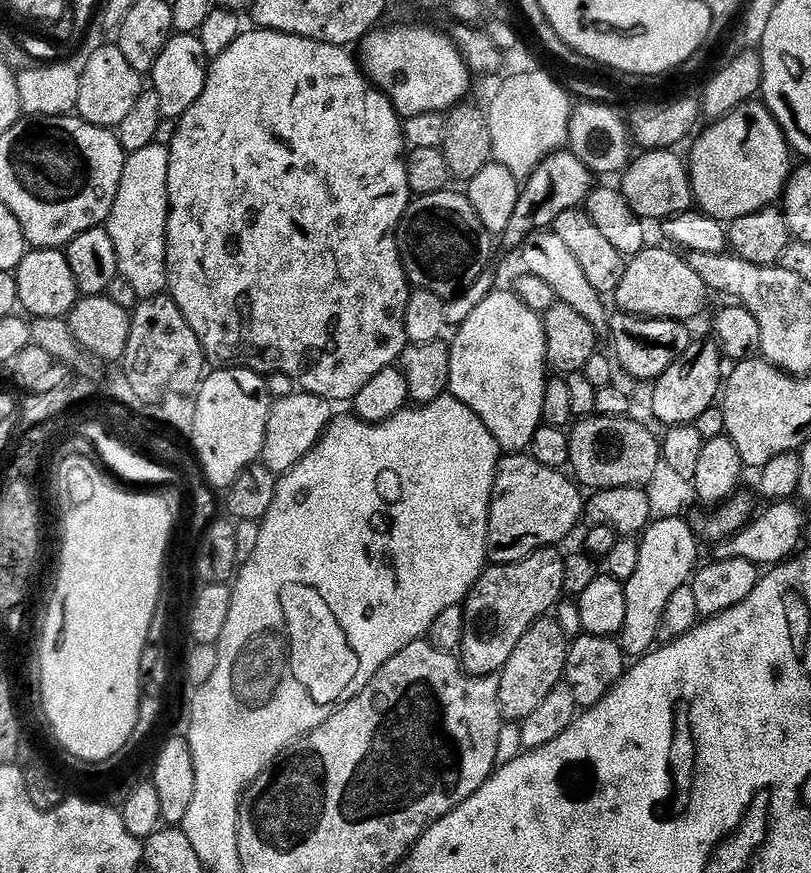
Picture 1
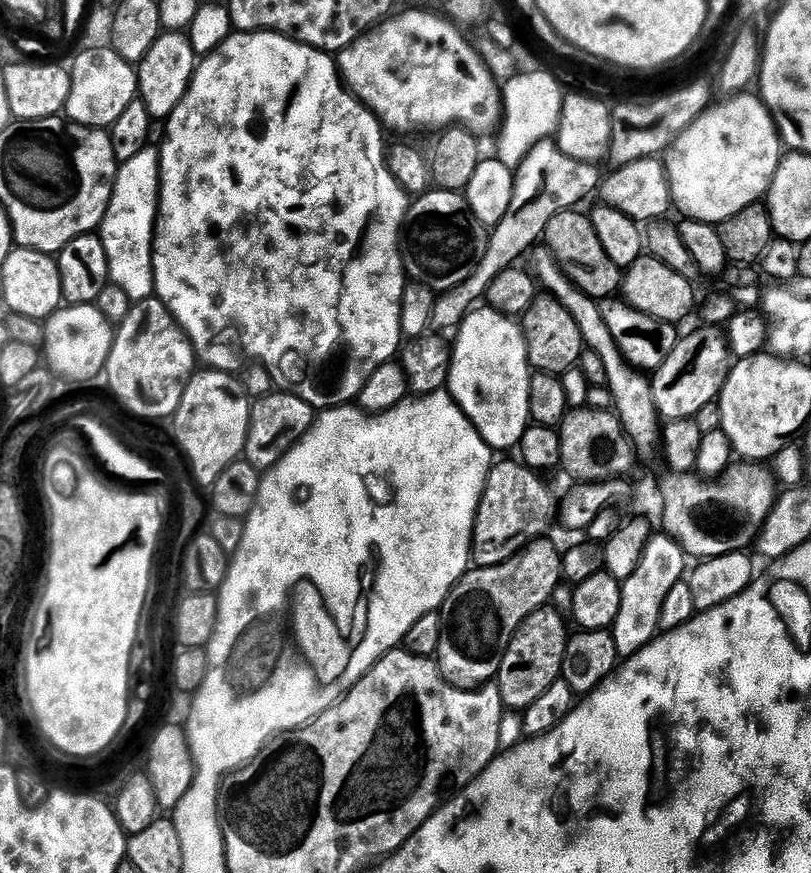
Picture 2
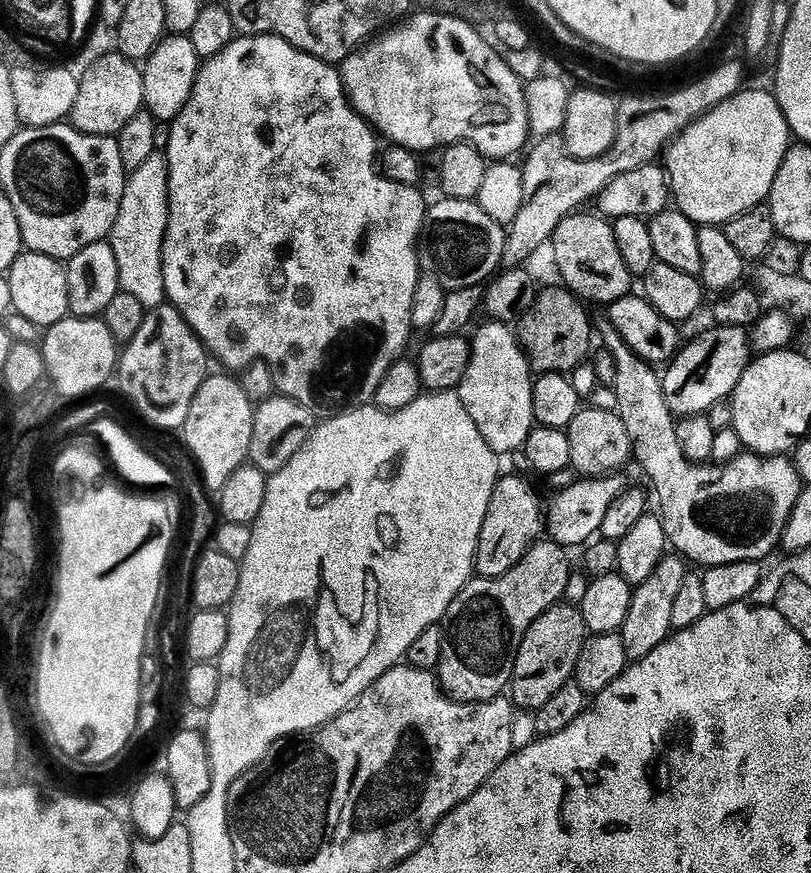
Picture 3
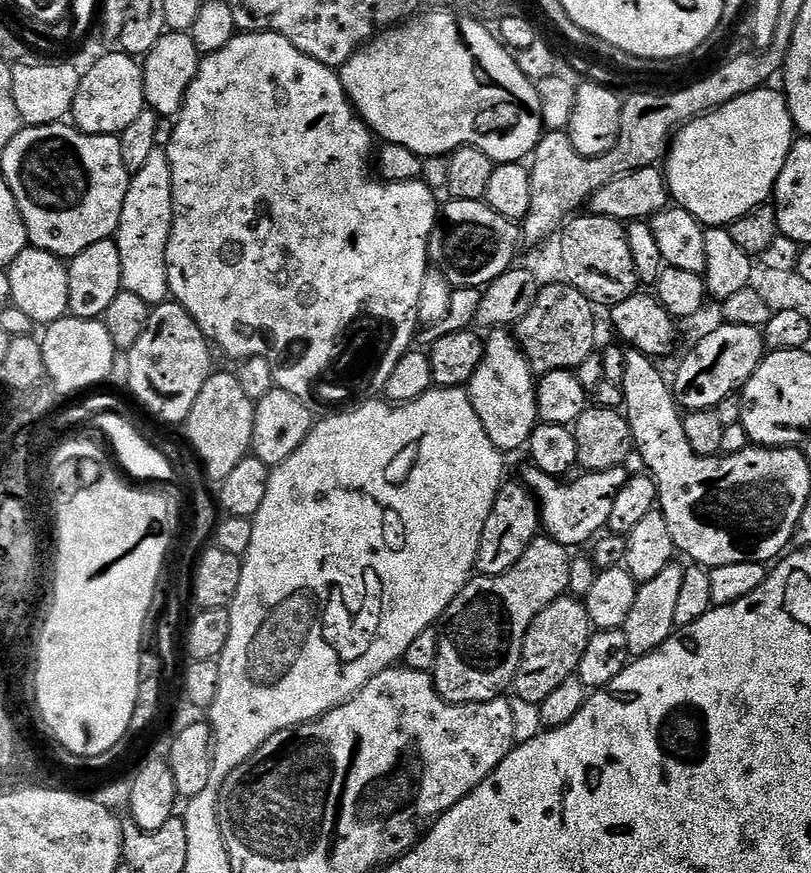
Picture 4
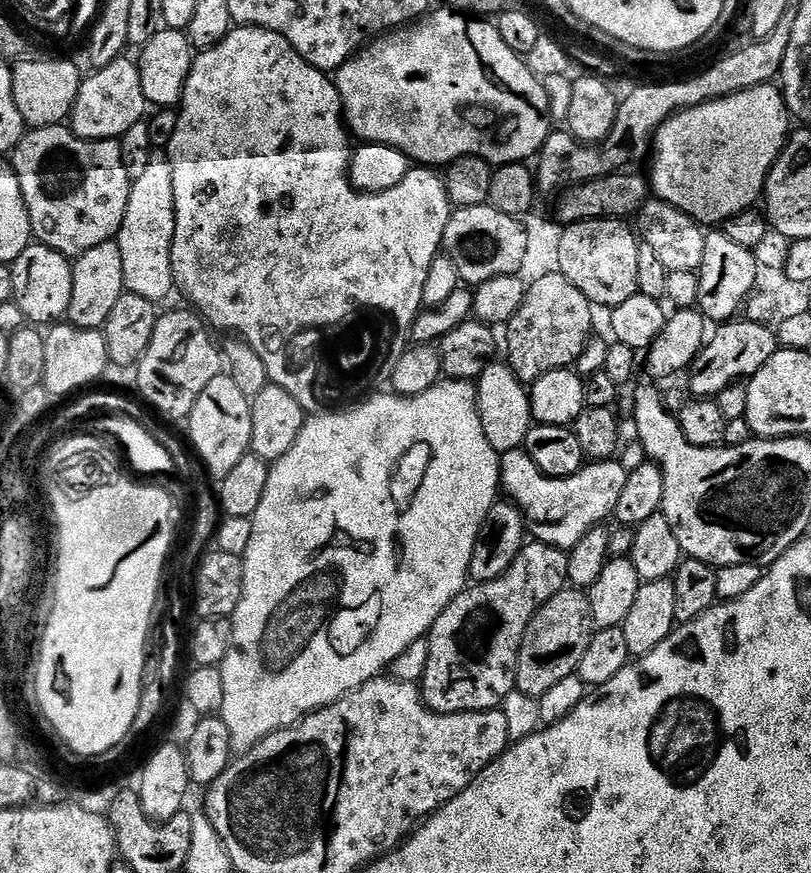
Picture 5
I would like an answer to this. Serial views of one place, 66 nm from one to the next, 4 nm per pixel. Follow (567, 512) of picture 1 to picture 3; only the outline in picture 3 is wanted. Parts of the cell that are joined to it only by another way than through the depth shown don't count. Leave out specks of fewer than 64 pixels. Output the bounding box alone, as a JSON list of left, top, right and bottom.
[475,475,546,576]

